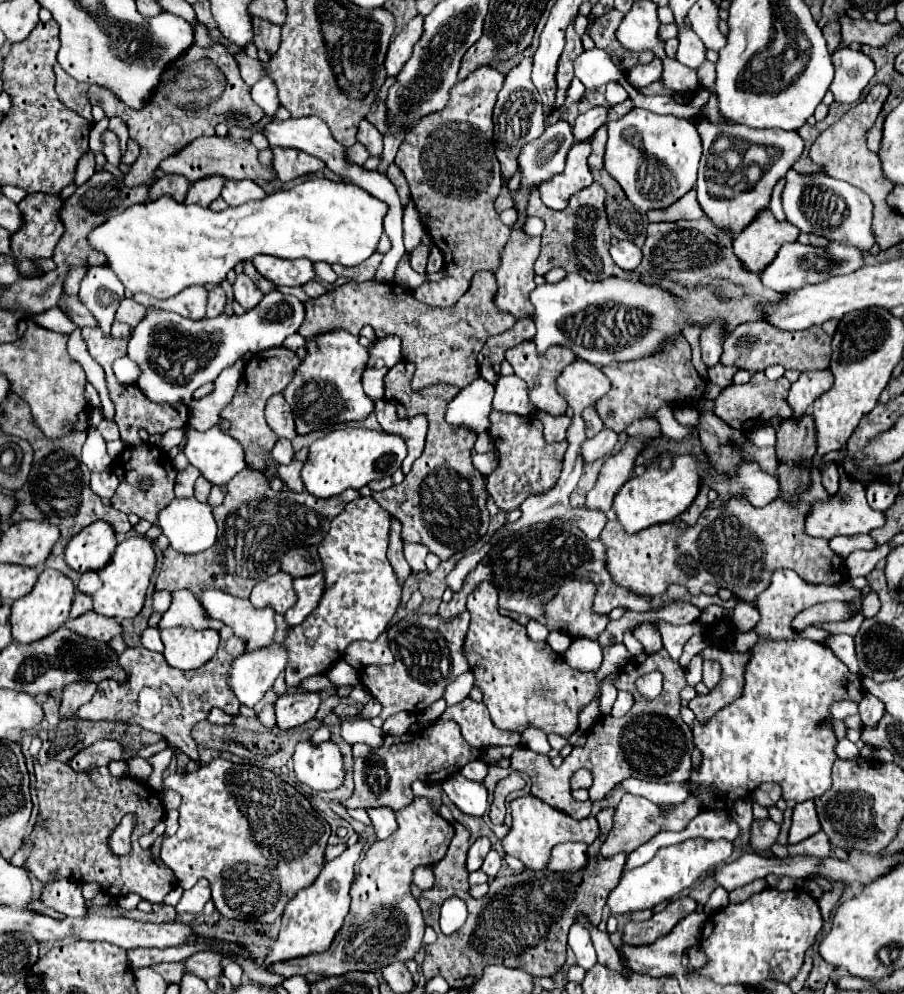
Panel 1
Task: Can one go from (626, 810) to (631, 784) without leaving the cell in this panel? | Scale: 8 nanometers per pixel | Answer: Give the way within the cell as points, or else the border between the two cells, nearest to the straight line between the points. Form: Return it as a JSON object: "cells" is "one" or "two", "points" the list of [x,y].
{"cells":"two","points":[[626,793],[635,794],[635,796],[643,796],[643,798],[647,798],[647,800],[650,800],[651,802],[653,802],[653,804],[661,805]]}

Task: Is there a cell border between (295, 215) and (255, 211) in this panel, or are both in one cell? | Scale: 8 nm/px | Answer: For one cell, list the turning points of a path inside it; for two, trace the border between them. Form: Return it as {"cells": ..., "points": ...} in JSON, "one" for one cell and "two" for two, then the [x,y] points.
{"cells":"one","points":[[275,220]]}

